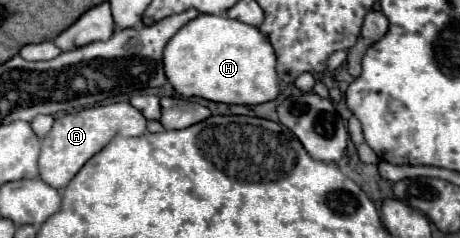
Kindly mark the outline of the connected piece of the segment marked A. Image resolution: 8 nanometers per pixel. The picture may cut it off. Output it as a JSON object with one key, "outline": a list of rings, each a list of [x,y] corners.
{"outline":[[[116,102],[116,104],[108,104],[108,106],[86,108],[82,112],[56,118],[52,130],[42,140],[42,152],[40,152],[40,160],[38,160],[40,178],[60,190],[116,134],[142,136],[144,132],[146,132],[146,118],[130,102]]]}

